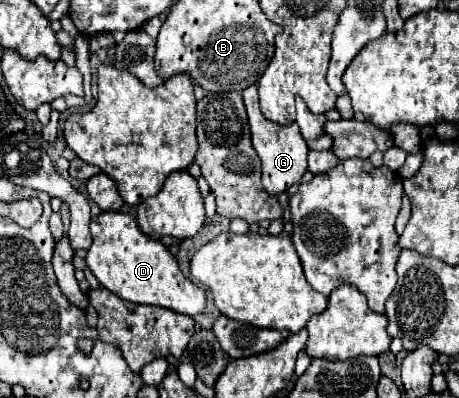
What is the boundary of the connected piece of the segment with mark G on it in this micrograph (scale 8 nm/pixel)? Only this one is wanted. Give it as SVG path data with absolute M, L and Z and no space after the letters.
M251 85L243 91L243 103L247 109L253 147L261 159L261 165L263 165L263 187L265 187L265 191L271 195L277 195L277 193L287 191L291 185L301 183L301 177L307 171L309 149L305 145L305 139L299 135L299 127L297 125L277 125L277 123L267 121L259 109L259 97L257 97L255 85Z

